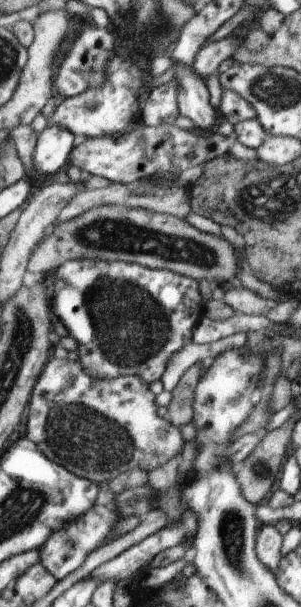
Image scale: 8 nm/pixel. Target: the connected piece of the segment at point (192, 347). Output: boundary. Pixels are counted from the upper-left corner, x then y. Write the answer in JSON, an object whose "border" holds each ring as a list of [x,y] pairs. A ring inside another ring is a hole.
{"border":[[[243,332],[210,344],[190,343],[170,359],[166,372],[160,379],[164,390],[172,392],[180,382],[182,375],[196,362],[207,363],[228,349],[242,349],[246,341],[246,333]]]}

